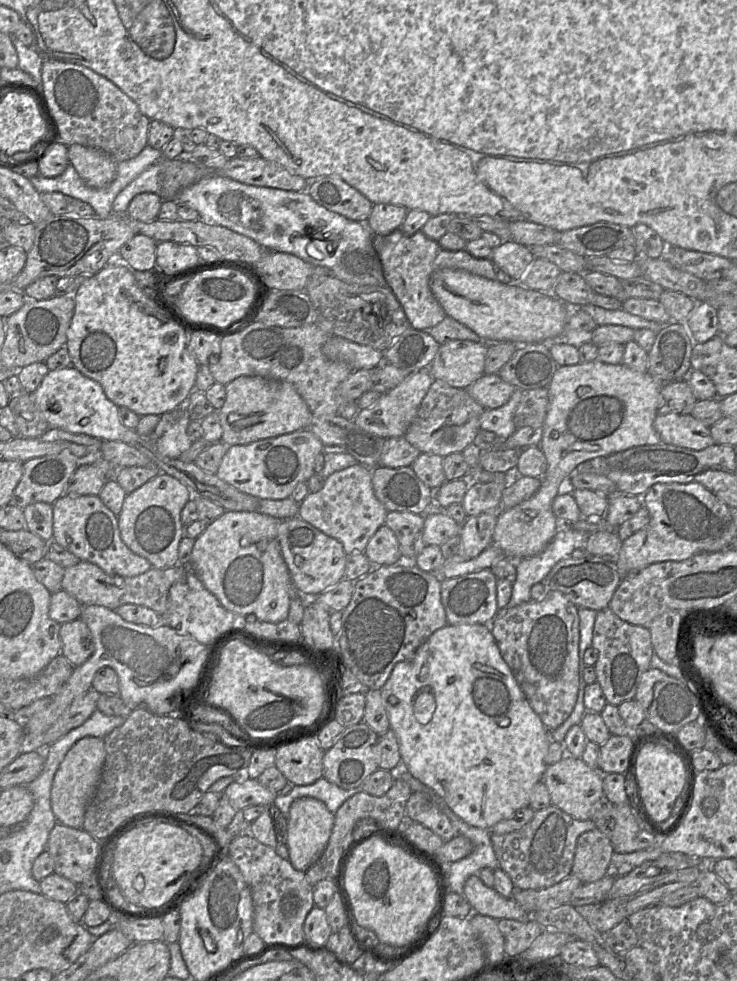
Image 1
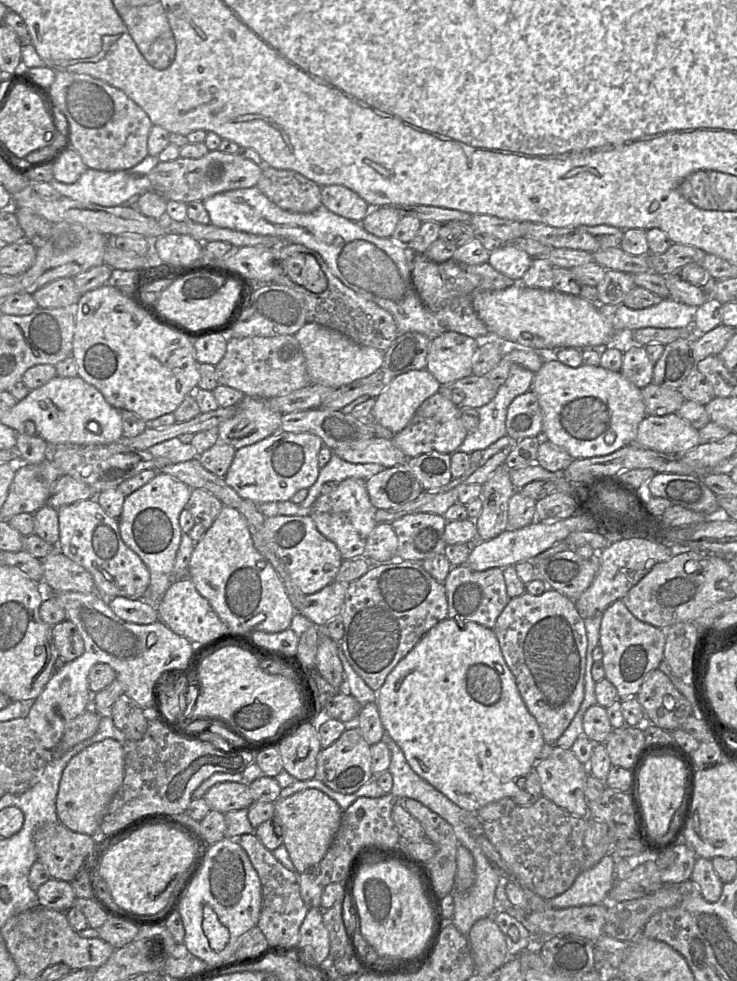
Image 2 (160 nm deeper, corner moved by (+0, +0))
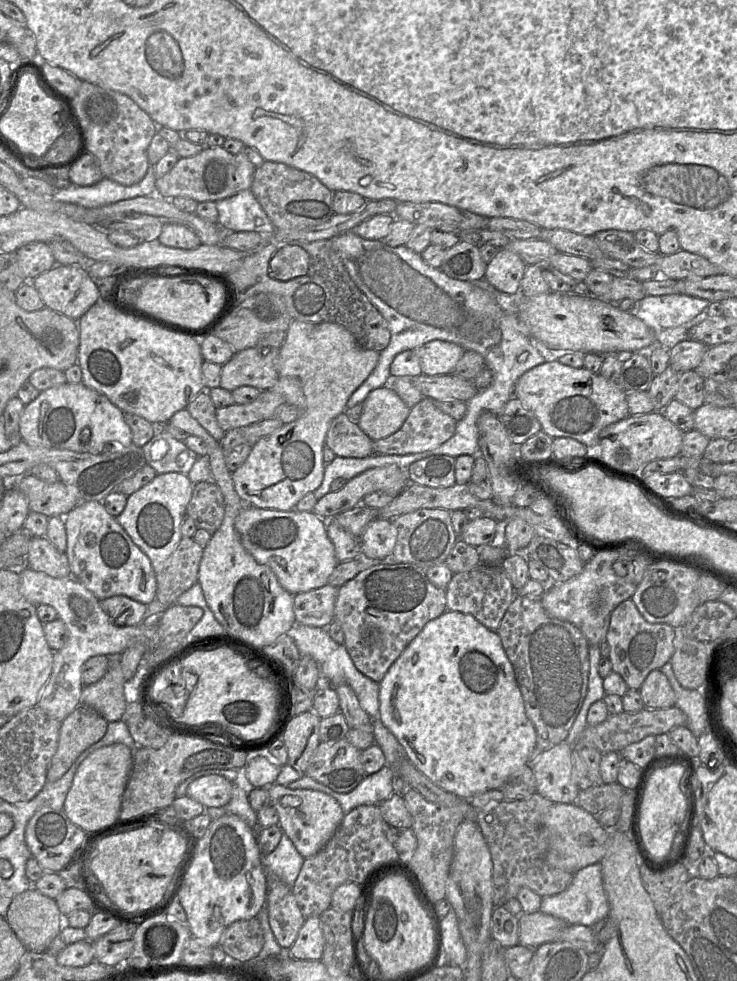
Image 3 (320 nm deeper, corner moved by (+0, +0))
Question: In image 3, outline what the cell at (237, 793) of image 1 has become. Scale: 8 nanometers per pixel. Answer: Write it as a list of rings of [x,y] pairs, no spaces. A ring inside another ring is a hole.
[[[211,774],[194,780],[187,788],[186,796],[205,808],[222,807],[232,798],[233,784],[227,778]]]

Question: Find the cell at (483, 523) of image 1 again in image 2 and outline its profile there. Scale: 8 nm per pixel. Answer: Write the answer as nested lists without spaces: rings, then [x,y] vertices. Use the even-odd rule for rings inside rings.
[[[499,466],[482,485],[482,508],[475,519],[477,539],[490,540],[507,529],[508,502],[517,490],[511,482],[510,469]]]

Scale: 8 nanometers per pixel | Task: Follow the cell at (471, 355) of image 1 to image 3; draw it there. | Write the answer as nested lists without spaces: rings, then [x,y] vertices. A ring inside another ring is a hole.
[[[432,340],[416,349],[422,374],[437,376],[453,374],[465,349],[458,344]]]

